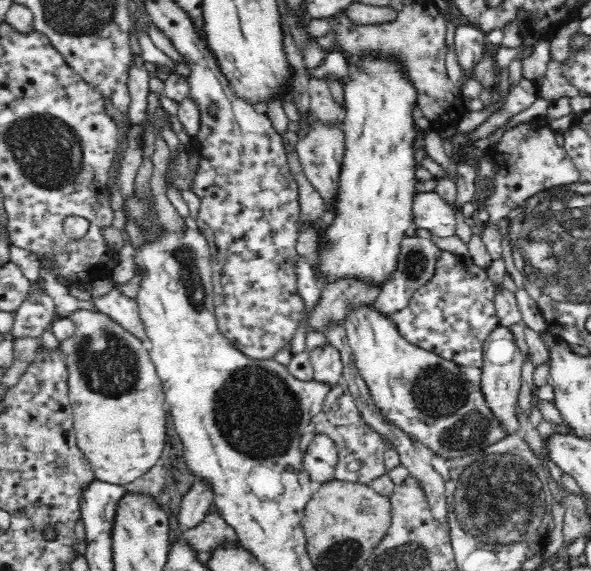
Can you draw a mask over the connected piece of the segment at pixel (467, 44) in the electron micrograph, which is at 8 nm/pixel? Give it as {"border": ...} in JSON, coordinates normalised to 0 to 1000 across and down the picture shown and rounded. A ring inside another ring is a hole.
{"border":[[[797,39],[777,40],[768,58],[768,88],[775,100],[775,109],[787,126],[797,126],[804,117],[804,105],[809,105],[817,91],[817,81],[826,75],[824,56],[814,53]]]}

